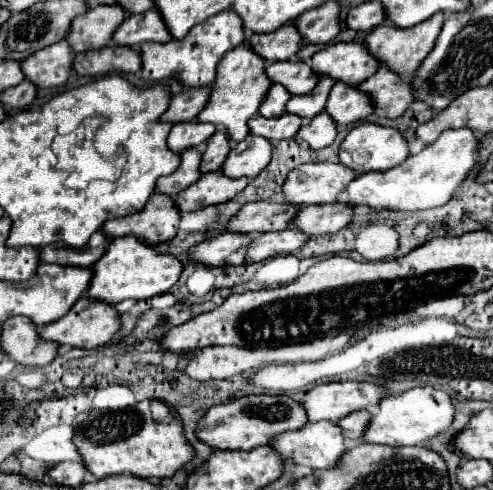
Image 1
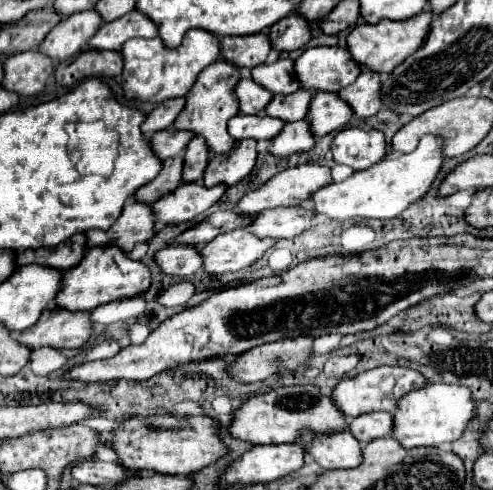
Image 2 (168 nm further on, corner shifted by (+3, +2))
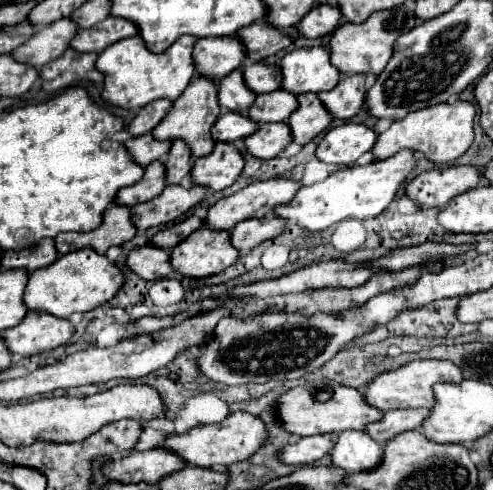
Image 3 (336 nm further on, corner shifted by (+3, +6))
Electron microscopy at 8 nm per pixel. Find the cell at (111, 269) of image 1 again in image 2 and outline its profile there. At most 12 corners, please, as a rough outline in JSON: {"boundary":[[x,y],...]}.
{"boundary":[[117,245],[87,249],[55,305],[93,311],[141,295],[151,271]]}

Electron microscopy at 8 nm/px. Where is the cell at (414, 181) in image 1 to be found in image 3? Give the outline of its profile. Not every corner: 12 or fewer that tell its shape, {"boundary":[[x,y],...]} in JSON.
{"boundary":[[413,151],[345,167],[273,211],[307,231],[373,219]]}

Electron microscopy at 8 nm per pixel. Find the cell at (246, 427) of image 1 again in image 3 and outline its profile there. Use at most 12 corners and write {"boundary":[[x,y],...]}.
{"boundary":[[327,379],[277,401],[299,437],[365,429],[383,419],[359,389]]}

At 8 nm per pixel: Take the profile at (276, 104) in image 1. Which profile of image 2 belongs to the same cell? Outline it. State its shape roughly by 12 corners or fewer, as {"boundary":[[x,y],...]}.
{"boundary":[[241,79],[235,87],[239,109],[247,115],[265,111],[273,93]]}

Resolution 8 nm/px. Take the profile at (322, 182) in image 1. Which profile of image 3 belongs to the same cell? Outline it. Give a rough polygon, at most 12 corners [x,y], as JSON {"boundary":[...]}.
{"boundary":[[269,179],[209,207],[203,223],[229,231],[239,221],[269,217],[301,183]]}

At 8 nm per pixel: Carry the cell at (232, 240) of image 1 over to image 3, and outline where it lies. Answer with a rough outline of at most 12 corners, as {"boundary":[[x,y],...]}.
{"boundary":[[129,251],[125,265],[145,281],[173,275],[169,251]]}

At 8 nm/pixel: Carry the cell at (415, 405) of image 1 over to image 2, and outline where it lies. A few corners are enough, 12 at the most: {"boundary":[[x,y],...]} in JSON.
{"boundary":[[427,383],[403,395],[393,437],[435,447],[461,437],[471,391]]}

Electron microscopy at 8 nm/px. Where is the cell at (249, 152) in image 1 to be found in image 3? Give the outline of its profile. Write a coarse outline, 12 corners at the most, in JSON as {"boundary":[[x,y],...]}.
{"boundary":[[231,143],[193,161],[193,185],[221,191],[235,183],[243,157]]}

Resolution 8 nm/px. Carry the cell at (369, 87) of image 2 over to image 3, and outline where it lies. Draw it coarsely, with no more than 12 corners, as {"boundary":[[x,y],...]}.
{"boundary":[[345,75],[317,97],[335,119],[363,107],[363,75]]}

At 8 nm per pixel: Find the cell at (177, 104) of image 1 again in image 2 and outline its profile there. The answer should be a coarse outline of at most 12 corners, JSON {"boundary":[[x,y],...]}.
{"boundary":[[185,97],[157,105],[141,125],[145,135],[169,129]]}

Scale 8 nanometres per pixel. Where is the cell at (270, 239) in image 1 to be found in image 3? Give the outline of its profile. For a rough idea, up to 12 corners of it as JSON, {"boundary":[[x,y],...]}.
{"boundary":[[201,227],[171,249],[171,267],[209,277],[233,265],[229,231]]}

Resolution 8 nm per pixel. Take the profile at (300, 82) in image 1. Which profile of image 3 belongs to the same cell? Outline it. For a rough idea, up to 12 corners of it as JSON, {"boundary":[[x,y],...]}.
{"boundary":[[277,65],[245,67],[245,85],[257,95],[281,89]]}

